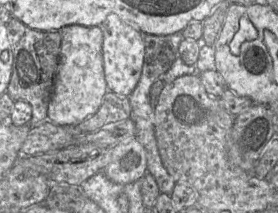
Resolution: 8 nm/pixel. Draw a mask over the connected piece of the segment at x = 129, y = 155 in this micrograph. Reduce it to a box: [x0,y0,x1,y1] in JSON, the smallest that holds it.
[103,137,147,184]

